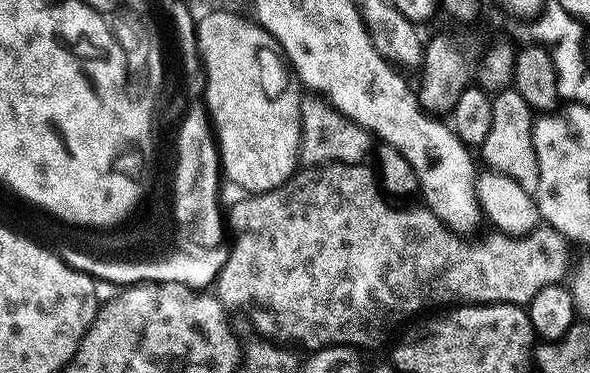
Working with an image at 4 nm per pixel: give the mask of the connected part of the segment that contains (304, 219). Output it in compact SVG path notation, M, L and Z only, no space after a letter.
M328 162L325 164L310 164L305 168L299 169L295 173L294 177L290 178L284 185L277 186L275 190L269 190L263 194L251 194L247 193L242 196L242 199L235 204L230 210L230 216L228 212L228 226L232 231L234 229L234 242L229 243L230 255L228 256L227 263L224 264L223 270L219 272L218 279L216 281L216 297L227 311L234 312L234 309L238 309L240 313L246 314L246 318L259 330L263 339L269 340L275 344L287 344L286 342L295 342L298 346L303 346L306 352L313 352L315 350L321 350L323 346L352 346L355 348L363 348L362 346L378 346L382 342L382 337L393 328L397 322L402 322L405 318L410 318L417 312L421 306L438 306L434 308L442 308L447 304L477 304L479 306L491 306L492 304L509 304L509 306L521 306L523 308L529 307L532 296L536 296L536 292L540 292L540 288L548 288L549 286L557 286L567 281L568 275L572 270L572 263L570 264L570 249L572 249L571 243L560 232L556 232L553 228L545 224L539 224L539 226L532 232L528 232L524 236L519 238L510 238L506 234L500 234L497 232L490 232L487 238L482 238L479 242L470 242L469 237L455 234L453 230L447 228L444 223L441 222L435 214L428 209L419 208L419 210L397 210L387 199L384 197L383 191L380 189L378 180L373 169L370 170L366 167L366 164L359 164L357 162Z

